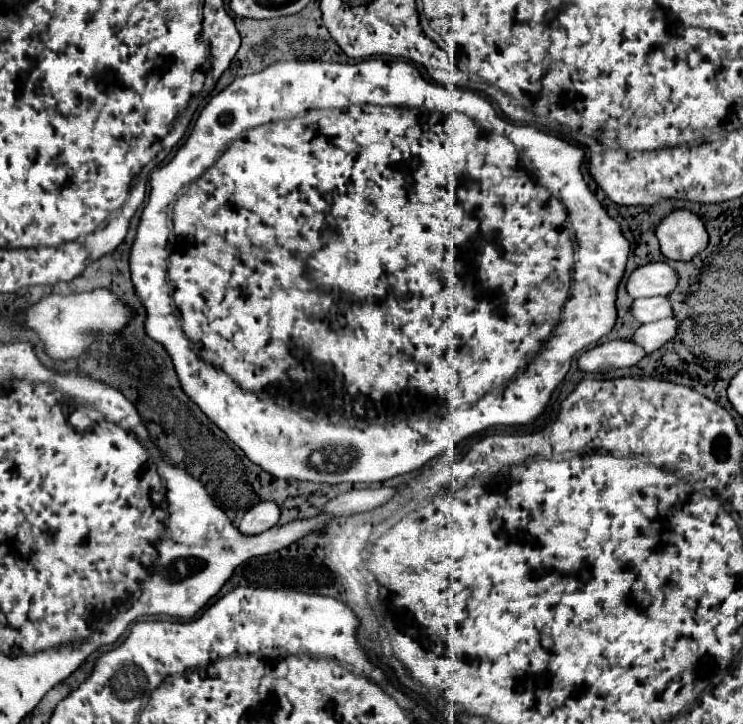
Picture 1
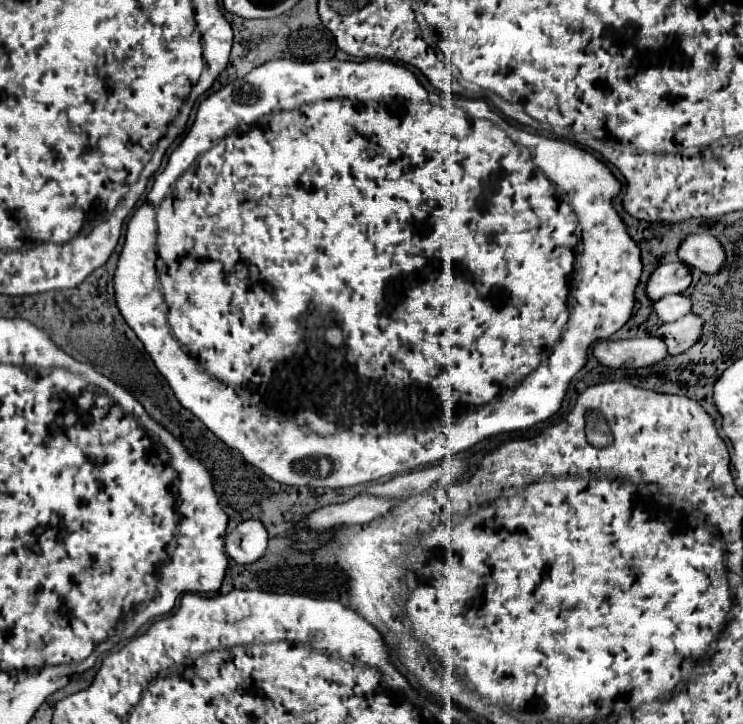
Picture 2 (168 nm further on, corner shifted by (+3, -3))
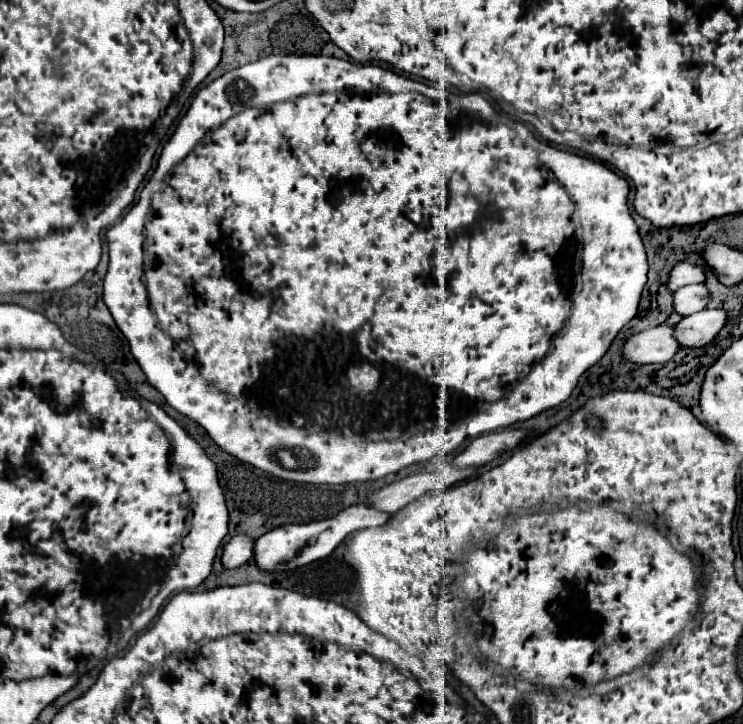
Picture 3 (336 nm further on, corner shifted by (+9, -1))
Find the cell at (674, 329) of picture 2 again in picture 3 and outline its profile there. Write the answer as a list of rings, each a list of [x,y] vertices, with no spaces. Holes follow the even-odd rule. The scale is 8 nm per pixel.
[[[700,310],[690,316],[684,316],[674,326],[674,338],[680,340],[682,348],[700,348],[714,340],[714,336],[726,324],[726,312],[722,310]]]

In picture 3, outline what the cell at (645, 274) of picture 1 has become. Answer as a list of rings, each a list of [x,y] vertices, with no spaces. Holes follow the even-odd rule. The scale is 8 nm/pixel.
[[[678,262],[670,270],[666,286],[670,292],[676,292],[676,288],[682,288],[686,284],[700,284],[700,282],[704,282],[704,272],[700,266],[690,264],[690,262]]]

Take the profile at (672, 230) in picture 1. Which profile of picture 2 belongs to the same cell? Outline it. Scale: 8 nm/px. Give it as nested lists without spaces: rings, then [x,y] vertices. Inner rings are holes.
[[[690,234],[678,248],[678,256],[690,268],[698,268],[704,274],[718,274],[726,262],[722,244],[708,234]]]

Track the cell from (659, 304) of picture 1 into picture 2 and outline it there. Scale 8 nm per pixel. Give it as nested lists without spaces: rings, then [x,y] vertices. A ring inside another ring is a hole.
[[[684,294],[664,296],[654,302],[654,310],[662,322],[674,322],[692,312],[692,300]]]

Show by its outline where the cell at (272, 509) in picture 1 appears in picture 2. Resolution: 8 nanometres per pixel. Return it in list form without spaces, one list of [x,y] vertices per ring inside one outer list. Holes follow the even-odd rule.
[[[258,520],[242,522],[228,538],[226,552],[236,564],[252,564],[266,552],[268,532]]]

